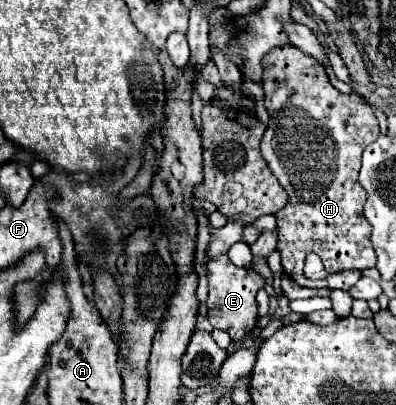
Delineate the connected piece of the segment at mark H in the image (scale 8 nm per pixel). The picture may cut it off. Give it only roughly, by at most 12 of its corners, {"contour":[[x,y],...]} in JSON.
{"contour":[[296,46],[262,62],[260,150],[276,232],[304,288],[374,268],[360,158],[370,104]]}

